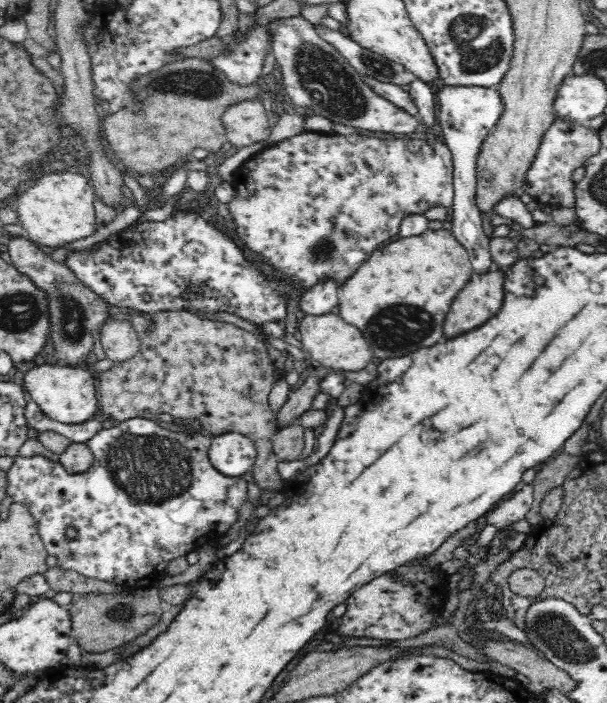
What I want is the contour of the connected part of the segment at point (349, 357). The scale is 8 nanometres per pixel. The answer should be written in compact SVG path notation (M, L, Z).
M336 311L304 316L300 320L300 333L302 345L310 353L311 358L318 360L328 370L359 371L365 368L374 356L362 332L356 326L345 322Z

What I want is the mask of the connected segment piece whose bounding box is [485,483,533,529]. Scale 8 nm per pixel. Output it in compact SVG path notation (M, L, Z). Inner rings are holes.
M526 483L508 500L502 500L494 512L485 515L486 525L493 524L498 529L509 529L511 524L525 518L525 514L531 509L532 500L533 483Z

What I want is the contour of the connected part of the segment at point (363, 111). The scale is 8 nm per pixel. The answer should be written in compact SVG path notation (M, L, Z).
M302 15L275 19L267 26L272 37L273 55L280 64L284 88L290 96L290 103L296 105L298 111L318 114L331 122L368 132L410 134L416 130L416 117L376 94L364 82L362 74L334 45L322 39L314 25Z

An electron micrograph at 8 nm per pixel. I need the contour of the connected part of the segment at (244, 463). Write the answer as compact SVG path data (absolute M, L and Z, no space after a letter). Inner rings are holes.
M226 433L212 438L209 461L227 477L246 477L250 474L257 449L254 442L240 433Z

